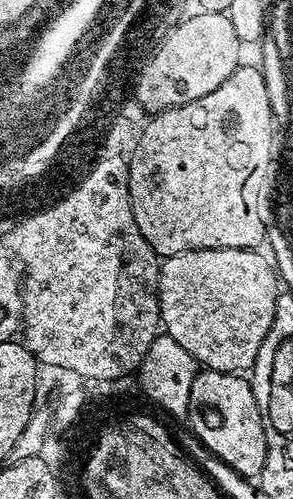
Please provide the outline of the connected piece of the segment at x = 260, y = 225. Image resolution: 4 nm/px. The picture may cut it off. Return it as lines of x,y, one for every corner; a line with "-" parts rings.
247,63
241,64
228,76
226,83
222,83
222,87
214,87
214,91
210,91
210,95
202,95
202,99
194,99
185,105
164,109
161,113
155,114
145,124
140,145
128,161
130,199
132,200
134,219
138,223
138,231
142,231
146,243
150,243
152,250
161,258
165,258
191,249
256,249
260,247
264,241
264,217
260,209
260,197
272,163
274,133
276,134
276,129
270,96
267,95
266,79
263,77
262,69
255,64
254,66
247,65

